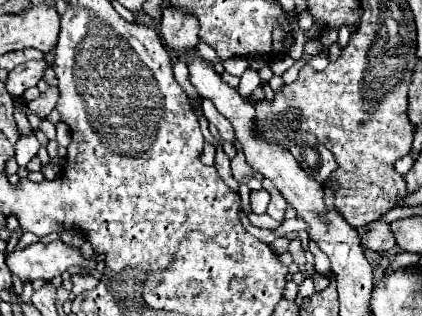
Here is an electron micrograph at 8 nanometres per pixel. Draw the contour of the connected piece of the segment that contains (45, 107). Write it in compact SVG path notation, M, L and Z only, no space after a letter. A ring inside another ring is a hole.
M50 86L44 94L40 94L36 100L28 102L30 110L32 112L40 112L42 116L46 116L46 112L52 112L54 110L54 104L58 100L58 88L56 86Z

